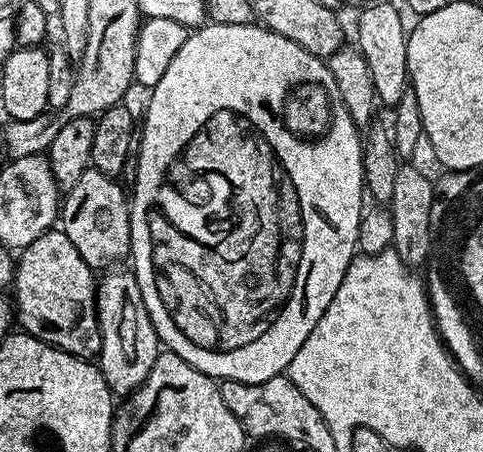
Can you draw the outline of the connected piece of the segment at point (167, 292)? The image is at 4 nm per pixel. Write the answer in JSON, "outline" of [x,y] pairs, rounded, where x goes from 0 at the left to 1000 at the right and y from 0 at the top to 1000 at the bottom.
{"outline":[[[429,49],[400,73],[387,75],[381,108],[373,108],[373,117],[356,126],[356,144],[348,144],[340,170],[331,170],[308,210],[302,274],[292,274],[290,281],[294,327],[288,338],[288,387],[267,442],[267,571],[277,573],[273,597],[298,657],[306,701],[329,752],[350,774],[437,838],[487,838],[507,847],[555,843],[598,814],[621,763],[638,754],[638,737],[654,728],[654,710],[671,701],[687,657],[696,657],[696,639],[704,639],[704,622],[712,622],[720,586],[737,571],[741,509],[754,473],[754,308],[745,296],[743,274],[733,270],[725,243],[712,232],[677,133],[658,131],[638,117],[638,108],[621,108],[613,91],[596,91],[596,82],[580,82],[580,73],[563,73],[551,60],[526,51],[455,55]]]}

